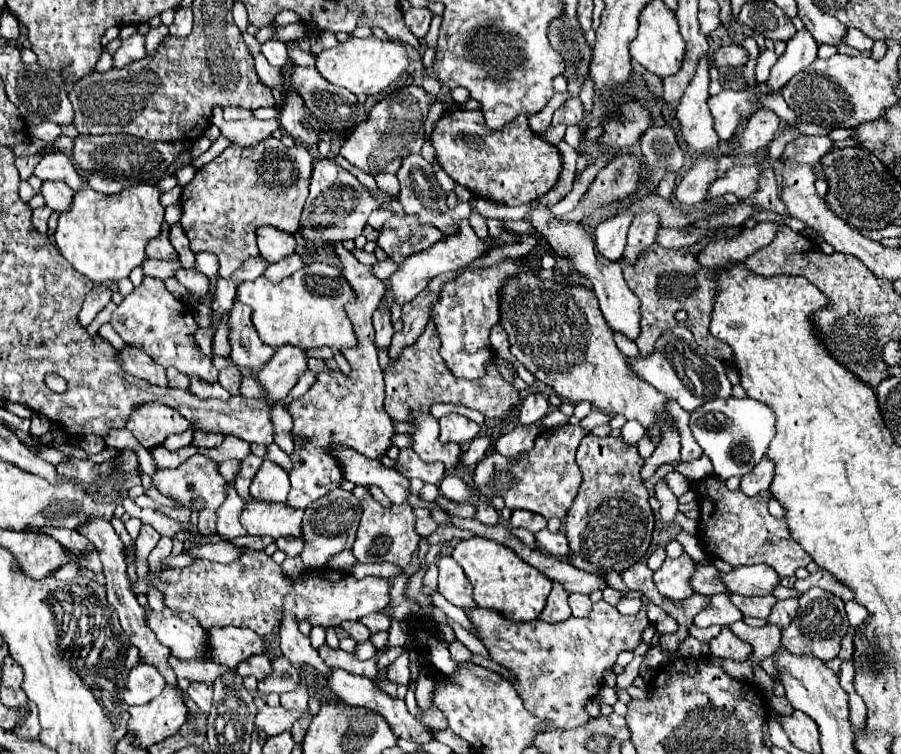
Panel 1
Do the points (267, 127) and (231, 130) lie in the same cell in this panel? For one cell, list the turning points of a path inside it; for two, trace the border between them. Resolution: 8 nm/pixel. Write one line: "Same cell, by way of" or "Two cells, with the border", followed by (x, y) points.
Same cell, by way of (249, 134)

